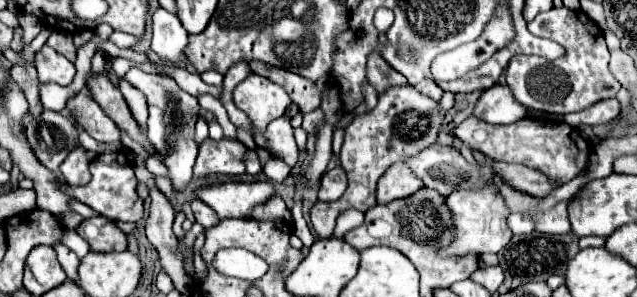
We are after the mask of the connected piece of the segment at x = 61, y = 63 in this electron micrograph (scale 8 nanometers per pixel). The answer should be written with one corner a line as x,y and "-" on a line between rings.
47,44
35,52
35,68
41,82
55,82
61,86
69,86
75,76
75,66

